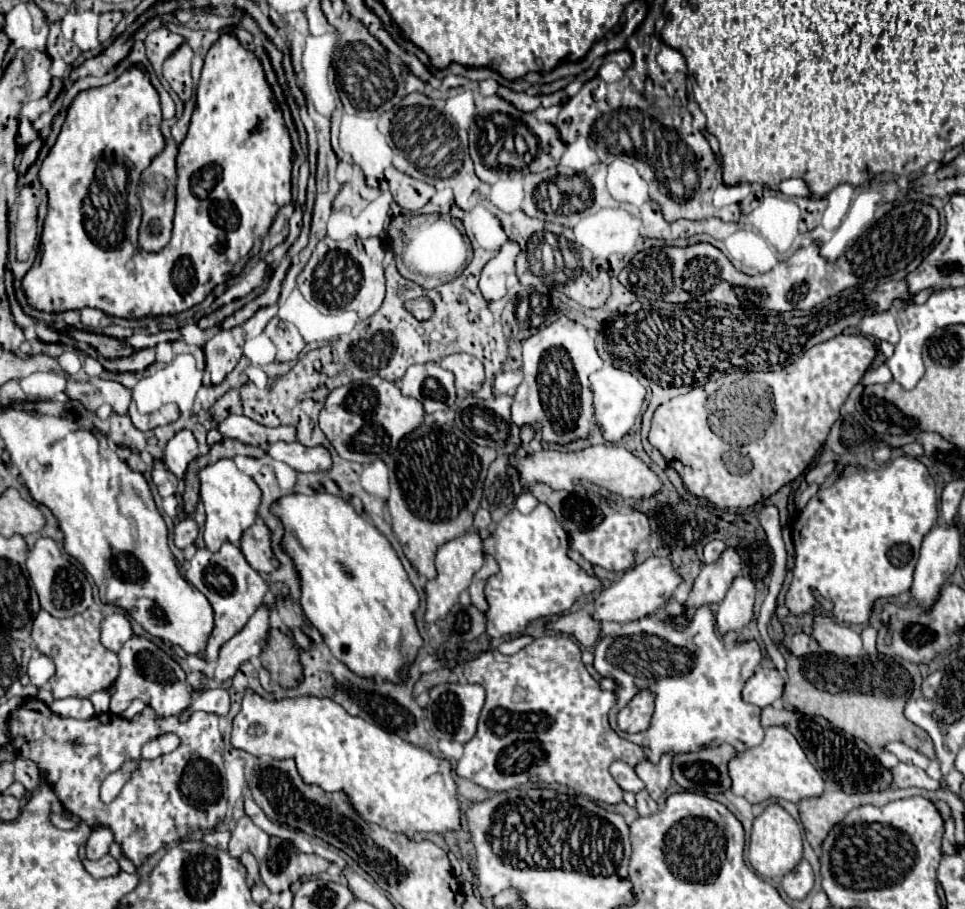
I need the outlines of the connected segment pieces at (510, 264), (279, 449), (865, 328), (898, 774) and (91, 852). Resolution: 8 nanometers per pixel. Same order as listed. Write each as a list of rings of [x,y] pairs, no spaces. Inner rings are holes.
[[[507,241],[501,251],[497,253],[497,257],[493,257],[483,273],[481,273],[481,279],[479,279],[479,289],[485,297],[485,301],[497,301],[501,297],[505,297],[507,289],[505,289],[505,283],[507,283],[507,277],[511,273],[515,273],[515,257],[519,253],[519,247],[517,243],[513,241]]]
[[[299,441],[295,443],[273,443],[267,449],[267,455],[271,455],[277,461],[283,461],[291,465],[297,471],[329,471],[333,465],[329,449],[317,445],[317,447],[305,447]]]
[[[891,311],[885,313],[877,313],[877,315],[869,315],[861,321],[861,331],[865,335],[871,335],[879,341],[889,341],[889,343],[897,343],[899,341],[899,331],[897,331],[897,323]]]
[[[899,763],[891,771],[893,771],[893,779],[897,779],[897,787],[923,787],[929,791],[937,791],[941,787],[939,781],[931,779],[923,769],[909,763]]]
[[[95,827],[87,841],[87,859],[97,861],[109,853],[109,845],[113,843],[113,833],[107,827]]]

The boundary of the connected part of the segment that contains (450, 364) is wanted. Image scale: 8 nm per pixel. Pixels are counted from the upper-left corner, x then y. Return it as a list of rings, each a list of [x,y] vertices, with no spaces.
[[[459,353],[459,355],[449,355],[439,361],[439,365],[455,375],[455,385],[465,389],[467,393],[477,393],[485,381],[485,371],[483,363],[477,357]]]

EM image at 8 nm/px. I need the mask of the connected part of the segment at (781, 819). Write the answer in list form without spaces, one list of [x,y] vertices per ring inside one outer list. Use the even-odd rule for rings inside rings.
[[[769,805],[755,821],[751,831],[749,843],[749,863],[753,869],[767,877],[767,879],[781,879],[791,873],[799,861],[803,859],[803,845],[801,845],[801,831],[795,819],[779,805]]]

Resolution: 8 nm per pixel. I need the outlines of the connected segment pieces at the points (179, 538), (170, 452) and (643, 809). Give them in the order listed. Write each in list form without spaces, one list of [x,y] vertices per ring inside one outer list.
[[[185,517],[175,525],[175,539],[173,541],[179,549],[185,549],[195,543],[197,533],[199,533],[199,525],[191,517]]]
[[[179,431],[165,447],[165,457],[163,457],[163,463],[167,465],[167,469],[181,481],[179,483],[179,491],[177,491],[177,497],[181,497],[183,493],[183,477],[185,477],[185,471],[187,471],[187,465],[197,459],[201,453],[199,453],[199,447],[197,447],[197,439],[191,431]]]
[[[639,791],[635,797],[637,797],[637,811],[639,811],[641,817],[653,815],[657,811],[657,803],[649,797],[647,791]]]

